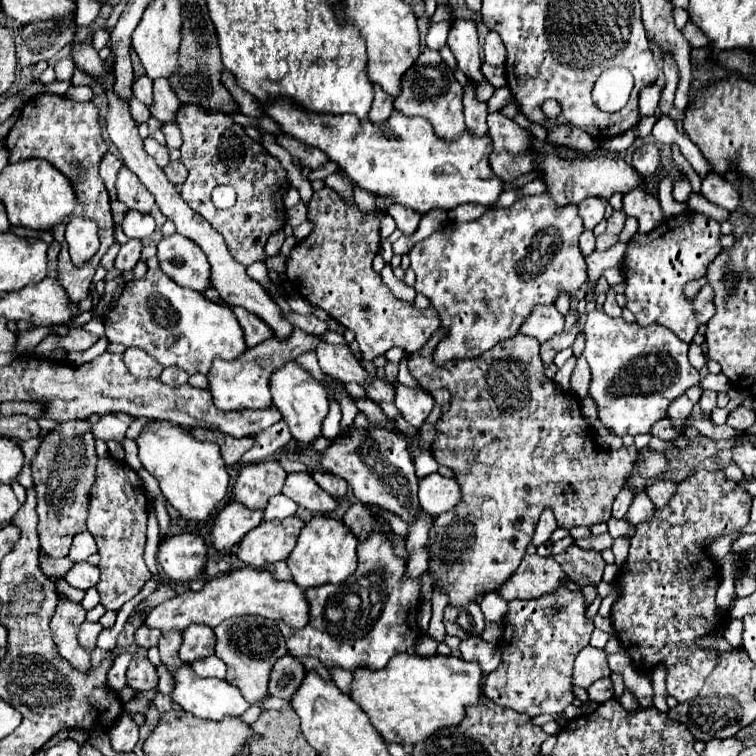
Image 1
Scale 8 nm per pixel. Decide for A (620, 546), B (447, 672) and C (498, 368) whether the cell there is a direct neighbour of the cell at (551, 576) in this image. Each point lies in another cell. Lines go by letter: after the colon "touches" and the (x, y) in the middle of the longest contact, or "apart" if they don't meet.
A: apart
B: apart
C: touches (512, 573)

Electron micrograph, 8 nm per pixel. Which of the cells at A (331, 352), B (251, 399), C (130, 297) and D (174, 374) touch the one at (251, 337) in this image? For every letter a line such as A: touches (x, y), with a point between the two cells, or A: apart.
A: apart
B: touches (259, 342)
C: touches (239, 325)
D: apart

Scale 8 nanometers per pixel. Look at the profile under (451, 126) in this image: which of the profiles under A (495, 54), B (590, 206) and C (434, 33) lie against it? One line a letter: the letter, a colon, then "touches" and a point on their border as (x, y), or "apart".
A: apart
B: apart
C: touches (431, 48)

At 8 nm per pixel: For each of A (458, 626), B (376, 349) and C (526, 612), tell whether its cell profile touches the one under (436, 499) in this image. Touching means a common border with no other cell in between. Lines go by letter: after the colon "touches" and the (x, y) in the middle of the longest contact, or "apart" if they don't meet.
A: apart
B: apart
C: apart

